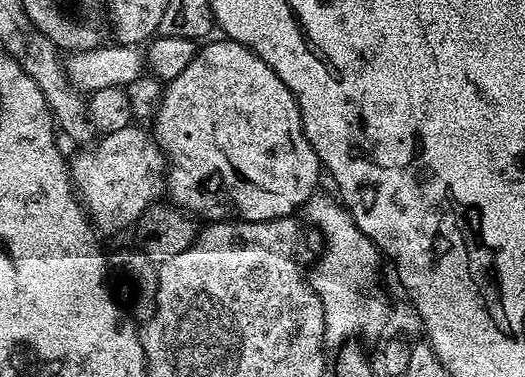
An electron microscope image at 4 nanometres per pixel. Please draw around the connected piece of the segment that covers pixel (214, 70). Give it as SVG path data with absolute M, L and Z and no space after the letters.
M222 40L223 42L208 41L208 46L200 45L195 51L195 58L185 64L185 72L177 76L171 82L166 83L163 91L163 99L159 102L159 110L153 119L153 133L155 140L163 151L165 159L165 194L172 203L181 210L186 210L188 214L196 219L210 220L211 222L221 222L224 220L242 220L244 222L268 222L274 218L286 218L294 215L295 209L306 207L306 204L314 194L320 189L319 170L321 163L319 153L313 148L313 144L307 139L307 133L303 127L303 114L299 111L299 101L289 92L289 88L269 68L261 56L254 54L247 46L242 46L239 42Z

